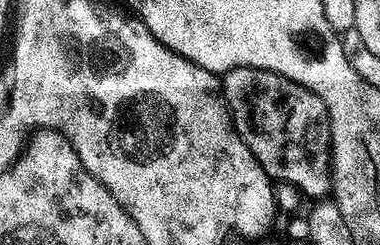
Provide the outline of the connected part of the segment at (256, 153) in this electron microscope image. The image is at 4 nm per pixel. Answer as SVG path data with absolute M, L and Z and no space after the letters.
M232 68L227 74L221 75L220 93L226 99L230 110L230 119L234 122L236 132L248 144L252 156L264 168L264 172L275 183L287 182L295 186L302 194L312 200L326 200L332 194L332 143L334 137L330 131L330 113L308 88L280 76L276 72L268 72L260 68Z

